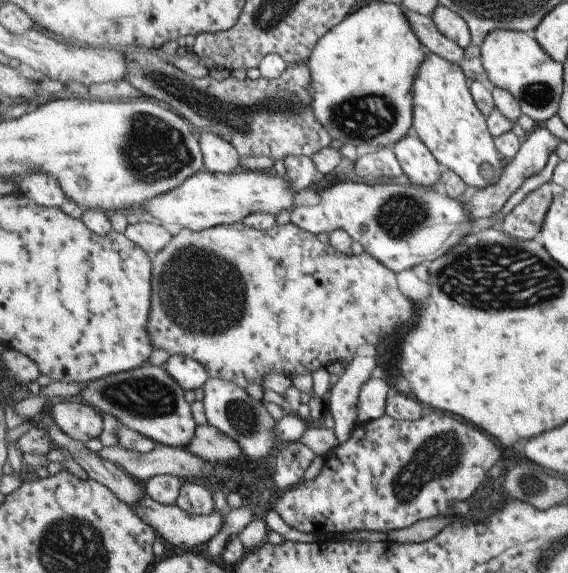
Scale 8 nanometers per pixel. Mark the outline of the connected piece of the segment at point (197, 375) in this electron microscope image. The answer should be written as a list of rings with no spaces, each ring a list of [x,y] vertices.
[[[183,355],[171,356],[164,366],[183,390],[199,390],[210,378],[208,370],[200,362]]]

